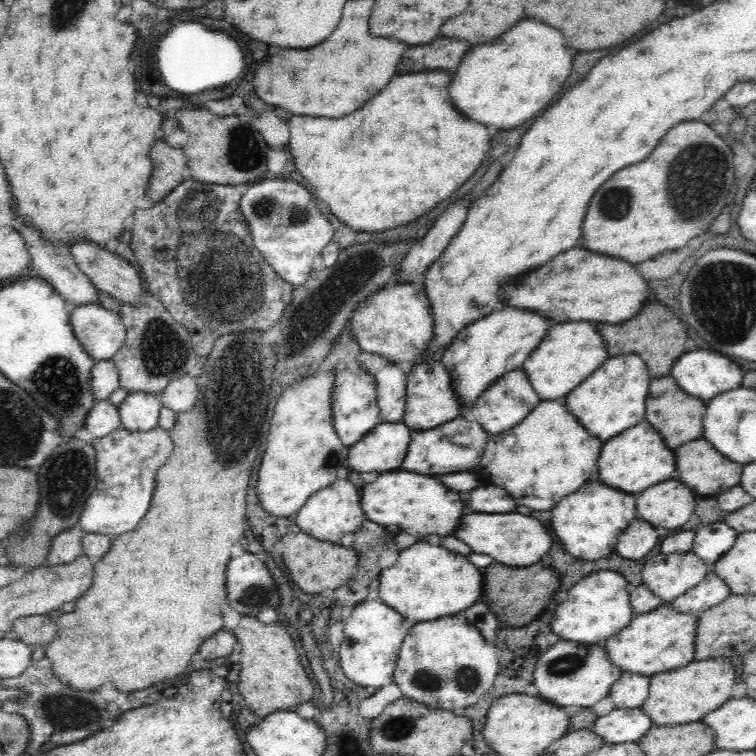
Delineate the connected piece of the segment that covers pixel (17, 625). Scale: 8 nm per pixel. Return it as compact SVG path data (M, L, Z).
M48 615L18 618L12 624L11 636L27 645L47 645L56 634L57 625Z

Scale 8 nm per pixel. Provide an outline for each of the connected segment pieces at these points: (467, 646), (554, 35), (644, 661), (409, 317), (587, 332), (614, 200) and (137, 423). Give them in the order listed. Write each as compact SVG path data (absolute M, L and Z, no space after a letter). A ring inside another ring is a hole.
M458 612L456 616L416 623L406 633L393 670L393 682L400 687L402 696L407 699L435 709L453 711L454 708L472 706L483 698L492 688L496 674L498 674L498 654L494 644L488 642L478 628L468 624L462 612Z
M522 20L490 44L474 46L460 62L448 94L466 118L511 130L552 102L570 70L572 54L568 54L562 34L542 22Z
M669 603L662 604L656 610L635 615L630 624L604 642L608 659L620 667L622 672L649 677L686 666L694 658L696 626L698 615L680 613Z
M406 282L396 283L391 288L382 286L352 314L349 330L360 352L384 356L390 363L399 364L404 369L422 364L427 359L426 348L434 338L430 301L424 285L422 282Z
M566 322L550 328L542 344L538 344L538 348L523 363L523 370L541 401L562 400L582 380L586 380L586 376L604 364L606 358L604 340L590 322Z
M704 119L684 121L673 127L661 138L646 160L616 171L593 194L581 228L584 248L634 265L663 252L684 248L694 236L712 226L716 216L726 206L730 188L736 185L734 153Z
M131 392L117 407L121 426L132 432L149 431L157 425L161 406L156 393Z

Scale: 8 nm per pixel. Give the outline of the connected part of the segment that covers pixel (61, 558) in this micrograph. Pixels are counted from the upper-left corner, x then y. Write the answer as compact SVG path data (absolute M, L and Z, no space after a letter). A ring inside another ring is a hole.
M80 523L68 528L52 539L47 564L56 566L68 564L83 554L81 547L82 537L85 535Z

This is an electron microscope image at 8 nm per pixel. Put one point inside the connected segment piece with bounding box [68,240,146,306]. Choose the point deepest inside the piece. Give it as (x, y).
(112, 273)

